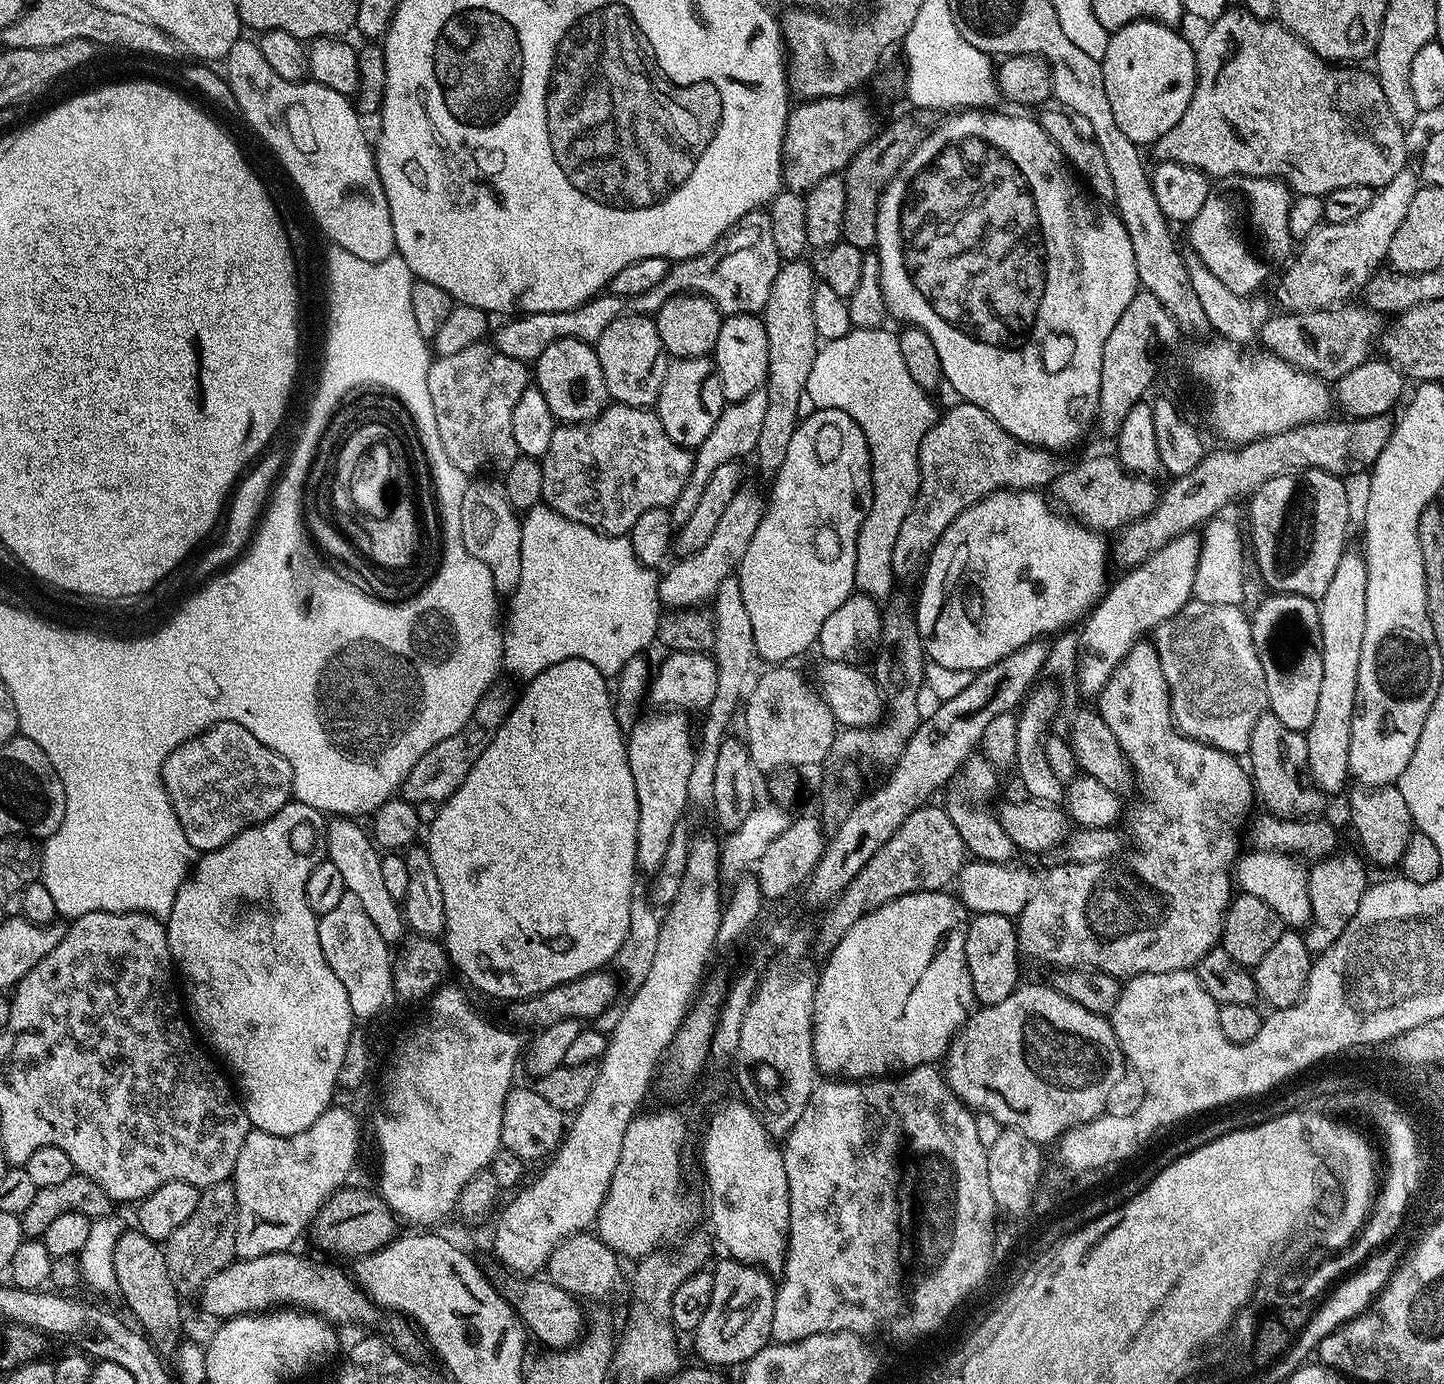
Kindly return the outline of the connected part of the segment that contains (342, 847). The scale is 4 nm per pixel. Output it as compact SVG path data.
M332 818L327 821L322 837L322 848L326 853L326 859L334 862L335 868L342 874L345 892L354 894L374 922L378 934L390 946L396 946L405 939L406 923L402 915L401 905L390 893L386 891L382 875L381 849L377 848L371 835L366 831L365 825L352 818Z

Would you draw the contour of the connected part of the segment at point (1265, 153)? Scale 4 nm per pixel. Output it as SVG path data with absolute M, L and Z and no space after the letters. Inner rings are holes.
M1229 7L1216 20L1207 25L1208 28L1201 38L1196 50L1196 85L1194 94L1190 98L1190 106L1186 106L1186 114L1162 138L1158 138L1154 145L1157 161L1173 160L1182 166L1196 168L1209 178L1223 178L1225 176L1261 176L1271 180L1283 180L1293 193L1301 196L1319 196L1323 198L1328 192L1342 190L1342 186L1366 186L1373 190L1385 188L1399 172L1406 167L1408 161L1408 144L1404 141L1405 125L1394 118L1386 97L1382 94L1382 86L1378 86L1375 75L1371 71L1355 72L1352 66L1333 66L1329 61L1320 57L1302 38L1296 36L1276 18L1259 20L1254 14L1245 12L1243 7Z

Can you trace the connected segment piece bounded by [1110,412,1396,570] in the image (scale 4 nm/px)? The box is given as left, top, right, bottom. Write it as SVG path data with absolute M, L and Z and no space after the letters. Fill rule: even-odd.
M1384 412L1382 415L1344 420L1340 422L1312 421L1288 431L1278 432L1274 436L1251 441L1249 444L1224 446L1221 452L1209 451L1202 458L1202 462L1198 462L1198 466L1190 470L1187 479L1191 481L1188 483L1193 482L1193 484L1186 485L1180 492L1181 498L1188 504L1168 505L1172 496L1163 491L1152 512L1119 530L1116 544L1114 540L1110 548L1111 563L1115 567L1117 564L1120 570L1137 568L1142 562L1146 562L1146 558L1150 558L1150 554L1162 550L1162 546L1166 546L1166 542L1170 542L1175 536L1199 529L1208 524L1210 517L1219 517L1223 513L1220 511L1231 500L1238 499L1243 492L1255 493L1256 489L1262 487L1265 482L1278 478L1286 472L1312 468L1346 478L1348 474L1367 471L1389 442L1396 421L1395 417L1389 412ZM1215 480L1220 483L1220 489L1216 492L1216 501L1208 508L1209 514L1196 512L1192 504L1211 498L1212 491L1216 488Z

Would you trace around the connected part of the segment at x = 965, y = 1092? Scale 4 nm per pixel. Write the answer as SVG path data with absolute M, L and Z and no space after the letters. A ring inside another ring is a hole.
M1021 983L1010 994L1010 998L1002 998L1002 1002L997 1004L985 1004L977 1007L969 1016L967 1022L960 1027L959 1032L952 1040L947 1052L942 1057L942 1073L944 1082L948 1088L960 1099L968 1109L973 1113L982 1113L992 1115L1003 1125L1005 1129L1016 1129L1032 1140L1034 1143L1047 1146L1048 1143L1059 1141L1065 1132L1076 1128L1079 1124L1089 1124L1092 1120L1097 1120L1100 1116L1105 1115L1108 1099L1112 1096L1112 1091L1120 1084L1120 1079L1124 1076L1126 1069L1126 1057L1124 1051L1120 1048L1118 1038L1112 1029L1112 1022L1108 1016L1099 1016L1086 1006L1080 1006L1070 998L1066 998L1058 989L1044 984L1027 984Z

